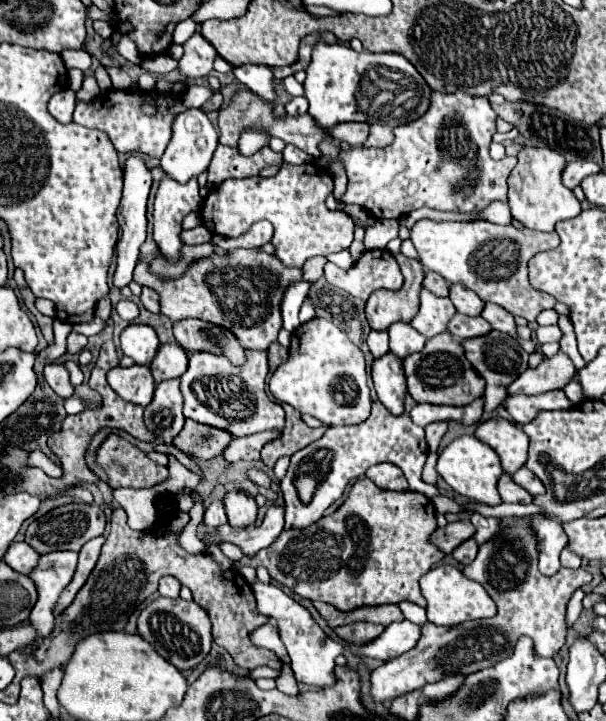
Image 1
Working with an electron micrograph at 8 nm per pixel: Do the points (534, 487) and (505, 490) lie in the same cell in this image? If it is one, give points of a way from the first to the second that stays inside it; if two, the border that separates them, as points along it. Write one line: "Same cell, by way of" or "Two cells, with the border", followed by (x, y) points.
Two cells, with the border (511, 475), (513, 482), (516, 482), (534, 497)

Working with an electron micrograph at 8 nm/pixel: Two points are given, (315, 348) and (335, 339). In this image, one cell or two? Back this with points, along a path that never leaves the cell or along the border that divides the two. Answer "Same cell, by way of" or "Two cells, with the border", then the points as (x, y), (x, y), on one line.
Same cell, by way of (325, 342)

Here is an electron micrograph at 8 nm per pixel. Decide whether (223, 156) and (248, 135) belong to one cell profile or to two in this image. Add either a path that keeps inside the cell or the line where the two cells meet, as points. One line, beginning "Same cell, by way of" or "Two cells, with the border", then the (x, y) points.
Two cells, with the border (238, 148), (239, 152), (242, 155), (249, 157), (253, 154), (256, 154), (261, 148), (269, 145)

